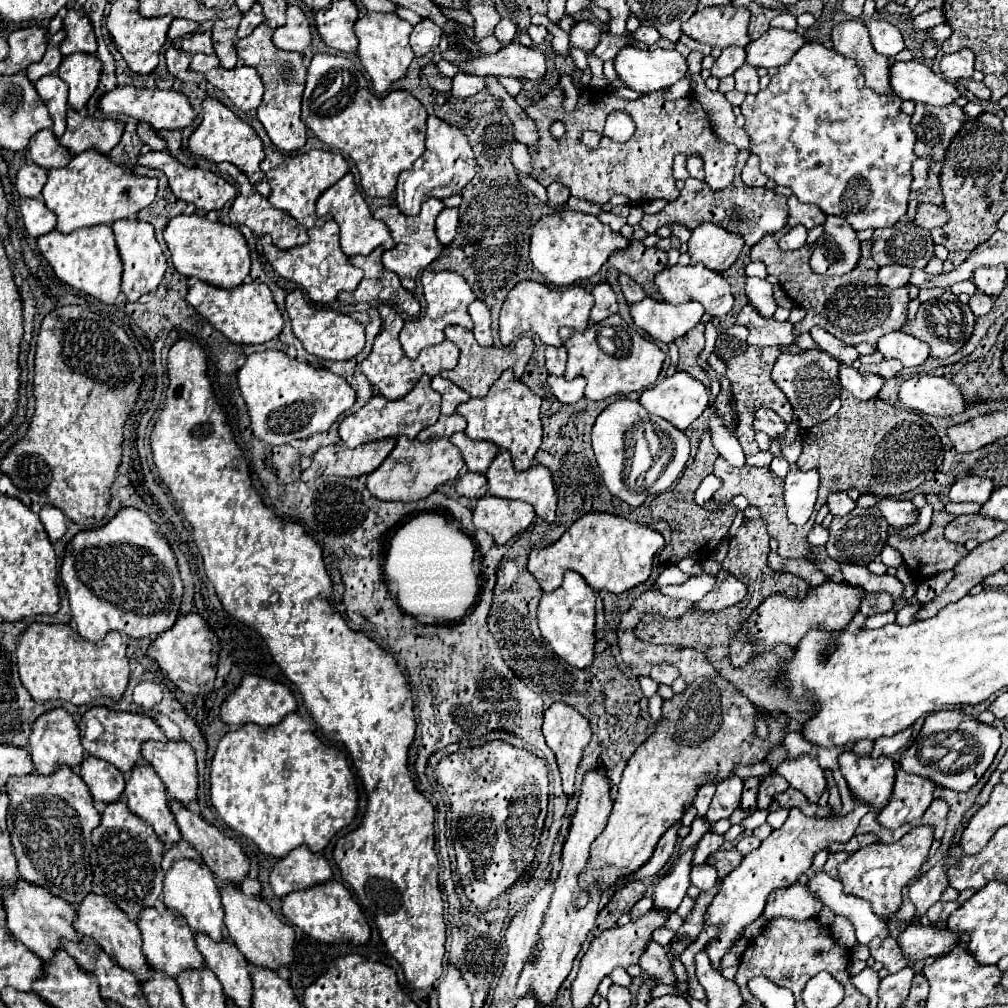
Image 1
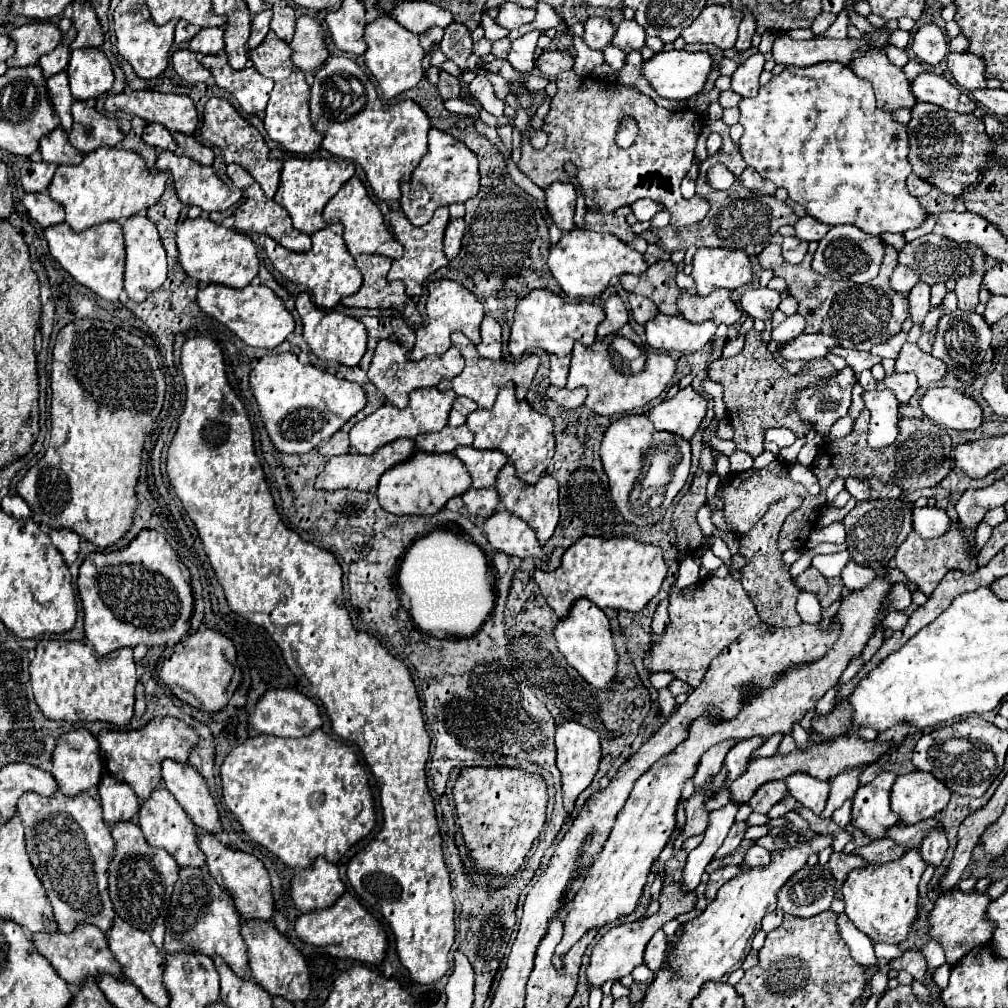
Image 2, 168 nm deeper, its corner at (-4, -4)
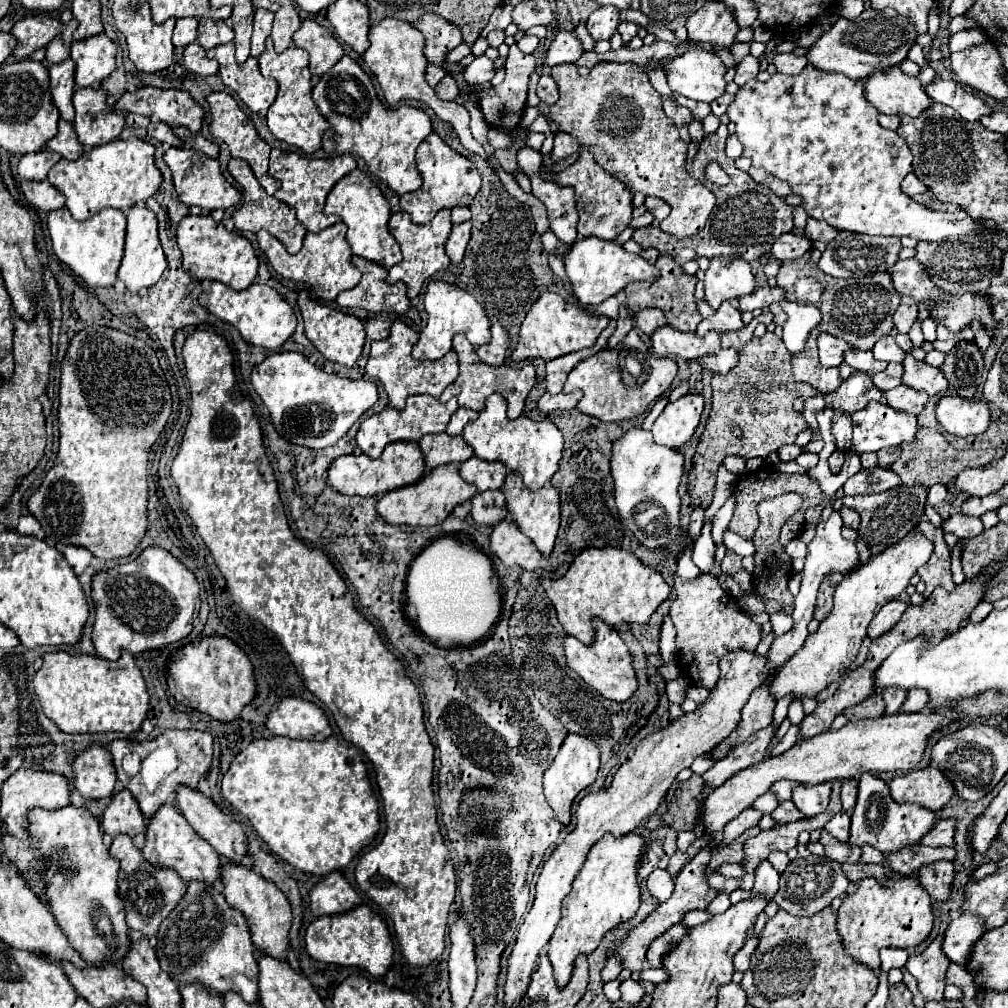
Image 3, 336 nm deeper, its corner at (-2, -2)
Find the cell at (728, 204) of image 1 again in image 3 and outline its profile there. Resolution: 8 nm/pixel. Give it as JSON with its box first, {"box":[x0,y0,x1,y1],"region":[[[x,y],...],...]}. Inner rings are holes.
{"box":[633,124,793,264],"region":[[[721,124],[715,134],[705,136],[701,140],[699,152],[697,152],[697,156],[693,160],[691,170],[689,170],[689,174],[695,180],[703,182],[703,170],[705,170],[705,166],[711,160],[715,160],[731,176],[729,186],[709,186],[709,182],[705,182],[705,186],[717,198],[717,204],[715,204],[715,208],[713,208],[713,212],[711,212],[705,228],[699,234],[693,234],[689,238],[677,238],[673,234],[665,234],[657,226],[637,228],[635,234],[633,234],[633,240],[637,244],[641,244],[641,248],[657,248],[661,254],[669,254],[677,264],[685,264],[685,262],[695,260],[699,256],[705,256],[705,258],[713,258],[713,256],[729,258],[733,254],[739,254],[747,262],[753,262],[753,260],[759,260],[763,254],[767,254],[771,250],[773,242],[781,234],[791,232],[791,228],[793,228],[793,216],[791,216],[793,208],[789,204],[785,204],[783,198],[779,198],[777,194],[773,194],[767,186],[761,186],[761,184],[753,182],[747,172],[741,172],[741,170],[733,168],[733,160],[729,160],[727,154],[725,154],[727,134],[729,134],[727,126]]]}

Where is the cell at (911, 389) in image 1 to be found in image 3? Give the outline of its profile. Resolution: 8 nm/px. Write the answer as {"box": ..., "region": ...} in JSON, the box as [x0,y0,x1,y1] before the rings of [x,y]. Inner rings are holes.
{"box":[935,394,991,436],"region":[[[945,394],[937,400],[935,414],[945,432],[955,436],[979,436],[991,422],[989,406],[985,402],[975,402],[951,394]]]}

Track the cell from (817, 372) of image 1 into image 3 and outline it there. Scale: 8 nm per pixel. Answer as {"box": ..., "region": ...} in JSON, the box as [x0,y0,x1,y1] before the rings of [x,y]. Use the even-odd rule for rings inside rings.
{"box":[825,372,885,414],"region":[[[855,372],[847,380],[843,380],[841,388],[833,394],[825,396],[827,406],[833,410],[841,410],[847,414],[853,414],[855,410],[861,410],[867,402],[879,400],[885,402],[885,394],[879,392],[873,384],[869,374],[865,372]]]}

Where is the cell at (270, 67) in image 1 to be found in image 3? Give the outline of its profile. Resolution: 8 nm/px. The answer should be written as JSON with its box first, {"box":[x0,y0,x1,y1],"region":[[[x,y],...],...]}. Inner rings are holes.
{"box":[259,38,329,154],"region":[[[271,38],[267,40],[265,52],[259,56],[259,68],[263,76],[271,76],[279,84],[279,94],[267,112],[267,126],[277,140],[301,148],[307,154],[315,154],[321,148],[321,134],[329,128],[329,122],[321,118],[311,100],[311,74],[307,68],[307,54],[297,46],[289,46],[285,52],[277,54],[273,50]]]}

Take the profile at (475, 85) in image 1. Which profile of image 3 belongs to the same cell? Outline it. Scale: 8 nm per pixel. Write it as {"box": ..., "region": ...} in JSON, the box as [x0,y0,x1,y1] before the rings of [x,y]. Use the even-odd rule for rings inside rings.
{"box":[465,56,495,84],"region":[[[477,56],[467,68],[465,68],[465,80],[471,84],[485,84],[491,82],[491,78],[495,76],[495,68],[493,62],[485,56]]]}

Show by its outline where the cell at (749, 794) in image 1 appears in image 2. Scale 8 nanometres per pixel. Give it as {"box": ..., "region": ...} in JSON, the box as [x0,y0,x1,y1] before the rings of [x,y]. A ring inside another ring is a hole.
{"box":[749,782,787,814],"region":[[[767,782],[763,788],[759,788],[753,794],[753,800],[749,800],[749,806],[753,808],[753,812],[761,812],[767,814],[779,800],[783,800],[787,796],[787,786],[785,782]]]}

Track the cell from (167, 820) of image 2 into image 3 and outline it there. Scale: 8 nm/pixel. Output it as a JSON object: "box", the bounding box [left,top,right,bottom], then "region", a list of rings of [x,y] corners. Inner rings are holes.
{"box":[143,804,219,884],"region":[[[163,804],[147,822],[143,856],[153,864],[163,864],[175,868],[185,882],[201,880],[213,884],[219,880],[219,854],[195,832],[183,814],[177,812],[173,804]]]}

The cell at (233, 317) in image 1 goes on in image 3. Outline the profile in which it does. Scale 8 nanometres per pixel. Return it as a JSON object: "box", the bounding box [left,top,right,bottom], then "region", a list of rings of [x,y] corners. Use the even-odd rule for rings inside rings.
{"box":[199,282,297,350],"region":[[[211,282],[209,290],[203,290],[199,294],[199,304],[215,314],[219,320],[235,326],[245,342],[253,346],[263,346],[267,350],[277,350],[285,340],[291,338],[297,326],[293,308],[271,286],[265,284],[251,284],[249,288],[237,292],[221,282]]]}

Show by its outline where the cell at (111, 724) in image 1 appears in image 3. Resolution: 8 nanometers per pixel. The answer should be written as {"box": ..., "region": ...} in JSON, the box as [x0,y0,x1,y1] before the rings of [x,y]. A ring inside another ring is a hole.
{"box":[109,730,213,816],"region":[[[165,730],[161,736],[153,740],[113,740],[109,746],[109,752],[113,756],[113,766],[117,770],[117,778],[123,784],[123,788],[131,790],[133,796],[139,802],[139,808],[143,816],[155,814],[157,806],[161,804],[175,804],[175,790],[179,784],[187,784],[197,788],[197,782],[203,774],[207,774],[211,766],[211,754],[213,754],[213,736],[209,732],[201,730]],[[135,756],[139,758],[139,772],[129,774],[125,768],[125,758]]]}

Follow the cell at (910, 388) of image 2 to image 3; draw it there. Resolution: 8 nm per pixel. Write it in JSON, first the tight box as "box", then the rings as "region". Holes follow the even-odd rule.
{"box":[885,386,927,414],"region":[[[897,386],[889,392],[885,392],[887,396],[887,402],[895,408],[895,410],[905,410],[905,412],[911,412],[911,414],[919,414],[927,402],[927,394],[923,390],[915,390],[911,386]]]}

